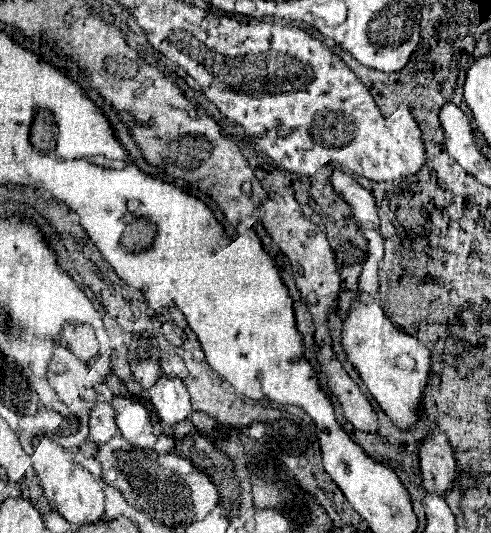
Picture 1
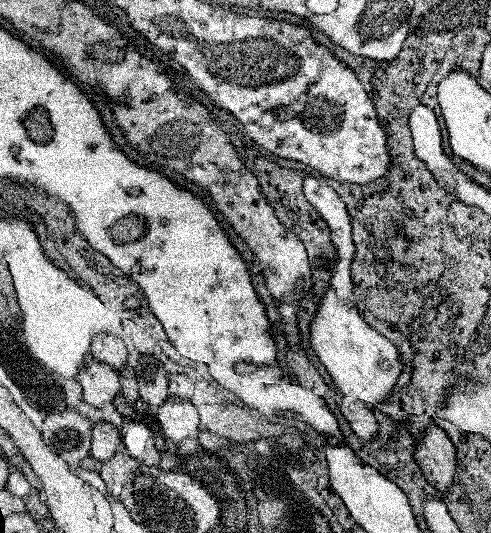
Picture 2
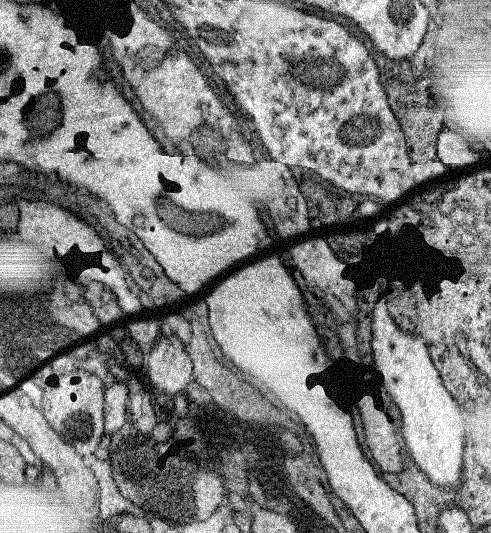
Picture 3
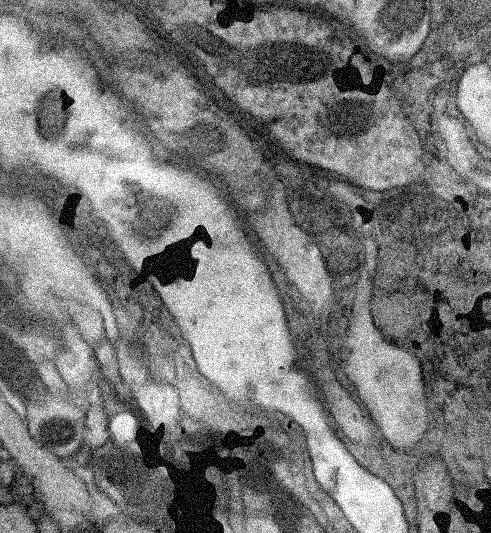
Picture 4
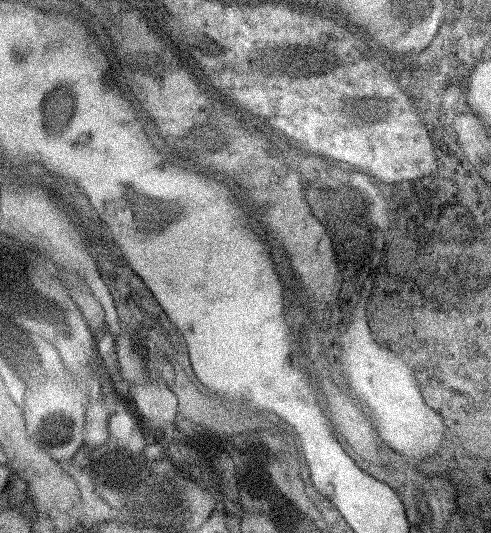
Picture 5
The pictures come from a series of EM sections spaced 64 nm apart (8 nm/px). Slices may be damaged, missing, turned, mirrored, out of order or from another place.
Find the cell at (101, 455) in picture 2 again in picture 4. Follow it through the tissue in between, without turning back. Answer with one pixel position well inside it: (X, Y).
(96, 420)

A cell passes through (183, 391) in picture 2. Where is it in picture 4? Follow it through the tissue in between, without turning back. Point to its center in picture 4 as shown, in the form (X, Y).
(161, 367)

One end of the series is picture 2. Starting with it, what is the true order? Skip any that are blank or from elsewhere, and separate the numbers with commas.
2, 1, 4, 5, 3

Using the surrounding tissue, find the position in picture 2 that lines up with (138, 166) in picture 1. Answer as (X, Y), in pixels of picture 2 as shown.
(132, 152)

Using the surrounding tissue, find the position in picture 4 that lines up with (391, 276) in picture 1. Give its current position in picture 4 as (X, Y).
(382, 285)

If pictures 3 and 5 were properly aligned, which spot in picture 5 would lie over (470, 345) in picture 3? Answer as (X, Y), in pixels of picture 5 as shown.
(451, 376)

